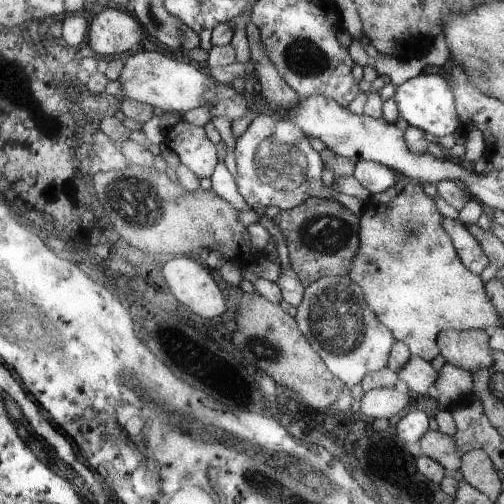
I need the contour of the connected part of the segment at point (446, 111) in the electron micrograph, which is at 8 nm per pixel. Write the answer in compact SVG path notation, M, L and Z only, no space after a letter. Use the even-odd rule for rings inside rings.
M420 73L417 77L407 80L398 87L394 98L399 115L409 125L423 130L430 139L438 140L463 126L451 84L436 73Z

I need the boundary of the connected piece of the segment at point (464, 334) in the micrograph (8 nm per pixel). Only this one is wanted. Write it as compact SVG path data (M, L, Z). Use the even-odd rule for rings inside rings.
M448 329L439 335L438 343L446 363L469 370L471 373L494 367L490 333L486 331Z

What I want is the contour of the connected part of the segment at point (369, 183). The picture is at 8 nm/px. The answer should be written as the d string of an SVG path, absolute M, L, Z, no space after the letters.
M358 161L352 175L361 182L372 195L387 191L395 186L397 179L393 170L388 170L386 165L374 161Z

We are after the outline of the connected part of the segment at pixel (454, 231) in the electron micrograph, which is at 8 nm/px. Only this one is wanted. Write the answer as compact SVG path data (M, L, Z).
M448 217L444 220L443 228L455 241L455 248L458 255L467 268L473 273L480 275L488 264L486 250L482 247L475 236L458 219Z

